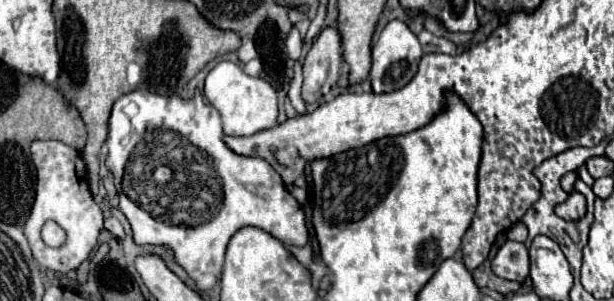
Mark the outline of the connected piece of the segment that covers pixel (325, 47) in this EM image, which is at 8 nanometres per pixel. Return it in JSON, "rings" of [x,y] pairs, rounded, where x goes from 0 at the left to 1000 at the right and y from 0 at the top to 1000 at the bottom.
{"rings":[[[528,90],[521,103],[521,116],[511,130],[505,169],[498,176],[495,189],[495,282],[492,282],[492,329],[498,342],[511,342],[524,322],[524,289],[531,276],[534,256],[547,256],[554,243],[554,223],[557,223],[557,123],[554,110],[544,96],[544,90]]]}

